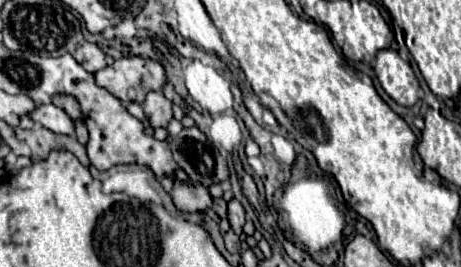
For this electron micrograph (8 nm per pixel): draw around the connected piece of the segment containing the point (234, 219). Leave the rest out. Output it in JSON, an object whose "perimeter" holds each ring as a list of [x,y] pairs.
{"perimeter":[[[232,200],[228,204],[228,220],[230,220],[230,226],[236,234],[242,234],[242,226],[244,226],[244,208],[238,200]]]}

